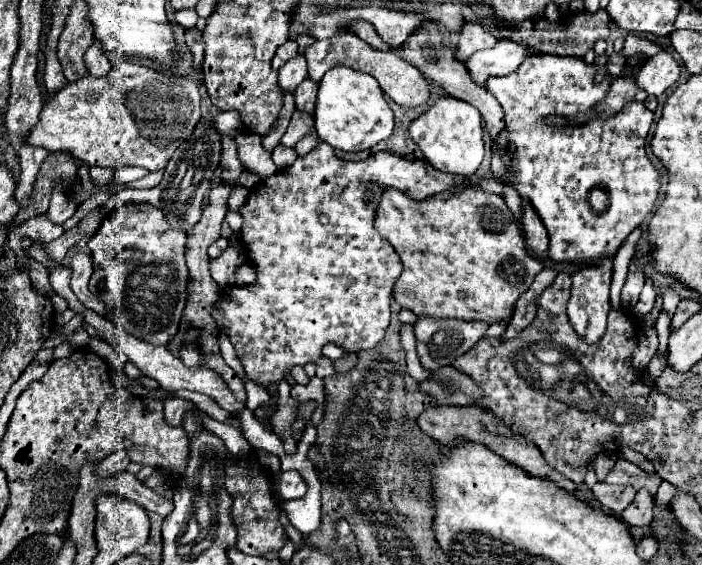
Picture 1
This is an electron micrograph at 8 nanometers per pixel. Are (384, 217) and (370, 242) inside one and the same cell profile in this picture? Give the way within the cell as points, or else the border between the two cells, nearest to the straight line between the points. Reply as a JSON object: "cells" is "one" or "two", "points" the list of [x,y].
{"cells":"two","points":[[396,253],[395,248],[391,246],[389,241],[380,237],[380,234],[374,229],[375,212],[381,192],[384,190]]}

